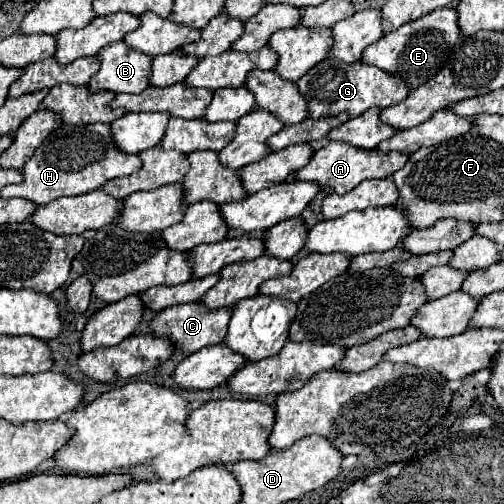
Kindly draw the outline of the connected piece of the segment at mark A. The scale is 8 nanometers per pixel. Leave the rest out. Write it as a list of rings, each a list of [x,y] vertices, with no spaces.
[[[331,141],[327,147],[315,151],[311,155],[311,161],[307,167],[295,171],[295,179],[299,181],[313,181],[317,185],[321,185],[321,191],[331,191],[331,193],[347,193],[353,187],[357,187],[361,181],[365,179],[385,179],[389,175],[393,175],[397,169],[401,169],[407,163],[409,155],[407,153],[377,153],[377,151],[365,151],[365,149],[357,149],[351,147],[347,143],[335,143]]]

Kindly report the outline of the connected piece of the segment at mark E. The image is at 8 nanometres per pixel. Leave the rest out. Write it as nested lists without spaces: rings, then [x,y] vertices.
[[[443,7],[443,9],[435,9],[423,17],[419,17],[413,23],[407,23],[403,27],[399,27],[393,33],[387,33],[383,39],[375,41],[373,45],[369,45],[363,51],[361,63],[365,65],[373,65],[383,69],[385,73],[393,73],[395,77],[403,79],[405,85],[413,91],[419,85],[427,83],[427,79],[433,79],[439,69],[447,63],[451,49],[455,47],[459,37],[459,29],[457,29],[457,13],[451,7]]]

